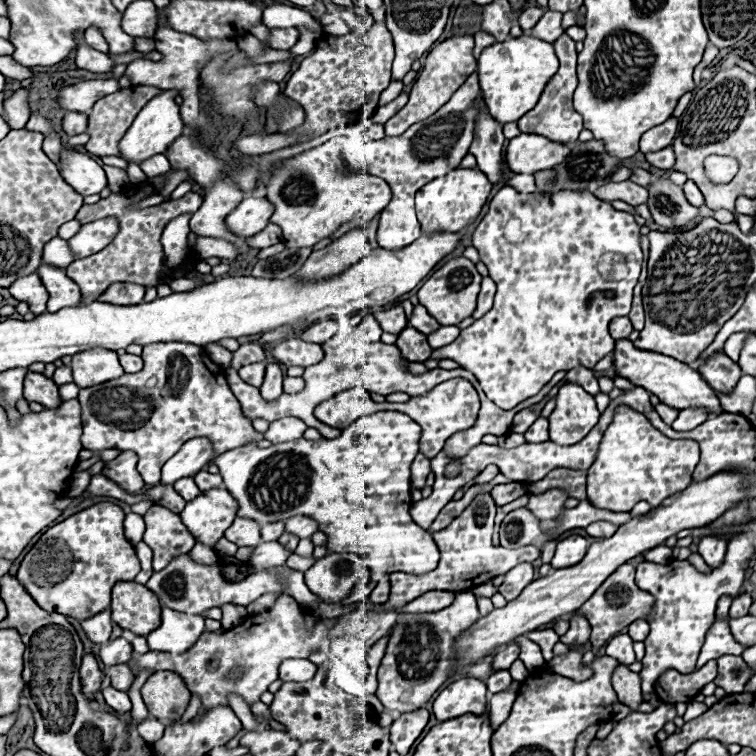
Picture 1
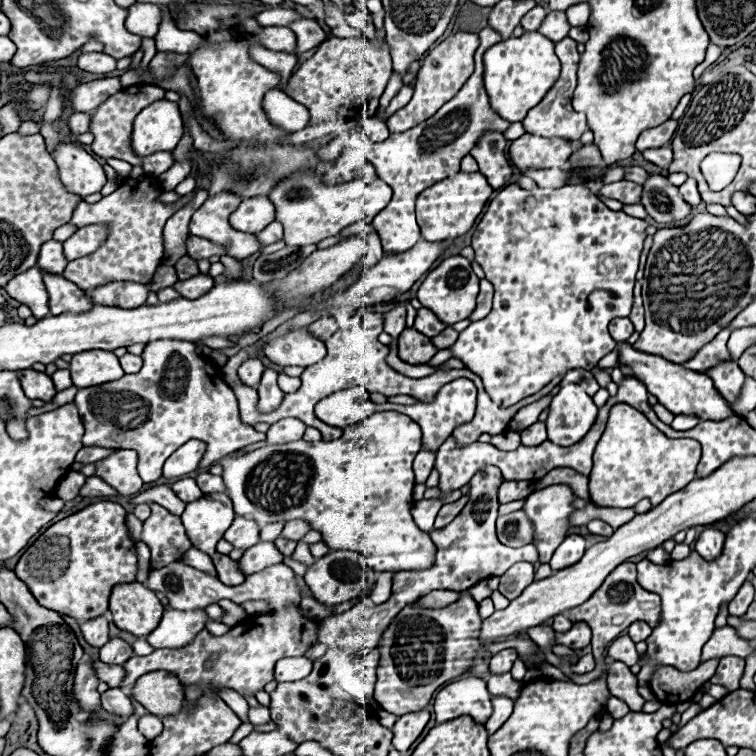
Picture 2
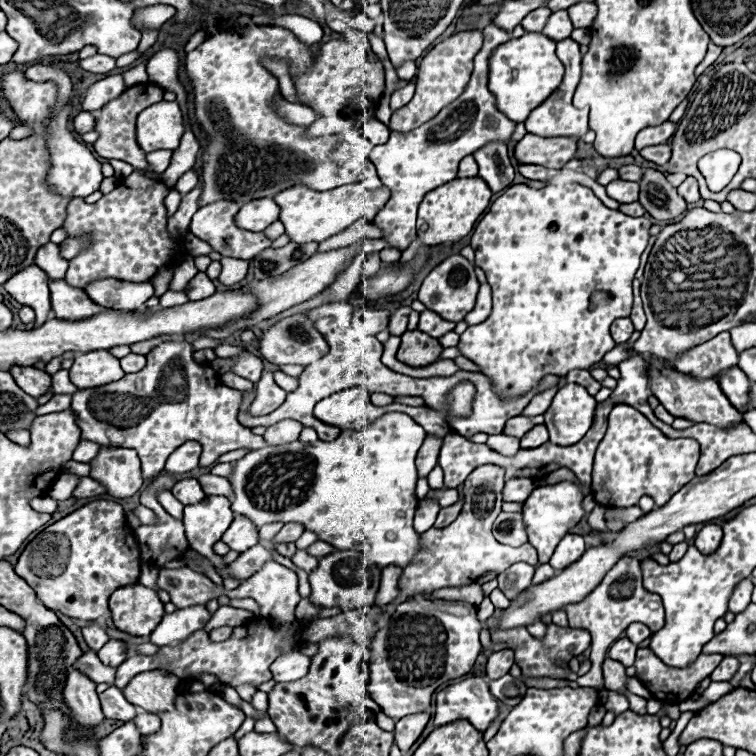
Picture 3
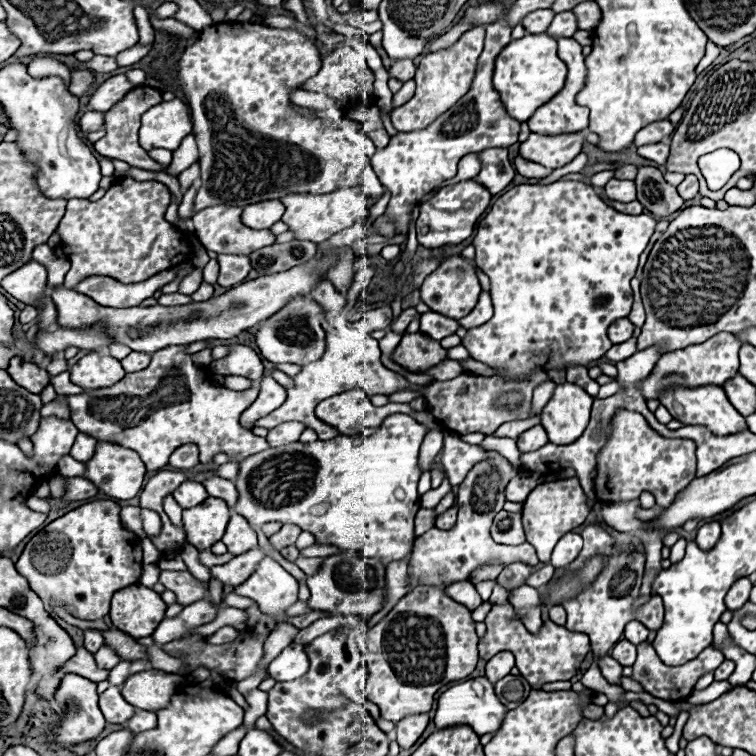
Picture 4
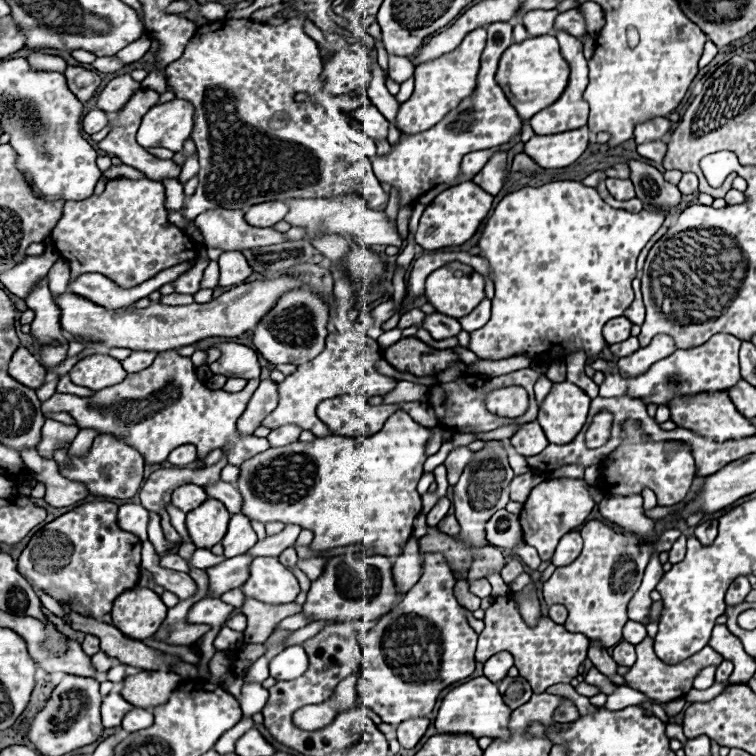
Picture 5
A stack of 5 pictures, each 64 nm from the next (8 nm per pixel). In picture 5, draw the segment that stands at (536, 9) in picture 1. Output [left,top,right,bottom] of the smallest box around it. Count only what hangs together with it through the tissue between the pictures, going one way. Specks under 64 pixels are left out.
[522,10,560,36]

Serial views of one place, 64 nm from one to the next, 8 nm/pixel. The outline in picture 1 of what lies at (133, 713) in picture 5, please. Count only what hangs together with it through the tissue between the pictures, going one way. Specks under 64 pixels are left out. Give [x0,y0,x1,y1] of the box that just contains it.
[138,716,164,744]

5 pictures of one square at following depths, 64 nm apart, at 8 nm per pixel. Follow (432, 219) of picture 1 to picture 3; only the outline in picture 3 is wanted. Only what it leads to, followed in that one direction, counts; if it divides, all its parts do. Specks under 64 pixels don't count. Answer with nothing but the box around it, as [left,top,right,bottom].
[416,176,492,246]

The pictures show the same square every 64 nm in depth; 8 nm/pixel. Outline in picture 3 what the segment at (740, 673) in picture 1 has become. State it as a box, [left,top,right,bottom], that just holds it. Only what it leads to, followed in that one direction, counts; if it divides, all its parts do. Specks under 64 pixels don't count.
[712,656,738,682]

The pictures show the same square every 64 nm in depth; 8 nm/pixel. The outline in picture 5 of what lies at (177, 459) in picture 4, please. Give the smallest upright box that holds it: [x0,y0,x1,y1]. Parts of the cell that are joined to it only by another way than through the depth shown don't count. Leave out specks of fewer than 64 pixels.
[168,446,196,466]

